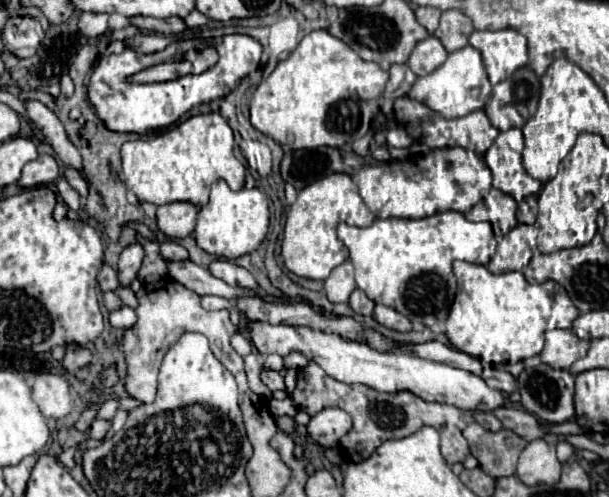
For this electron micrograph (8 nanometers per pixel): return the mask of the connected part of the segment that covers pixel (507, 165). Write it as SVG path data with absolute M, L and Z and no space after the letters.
M519 128L505 130L495 138L495 144L489 148L489 168L493 172L493 186L499 188L501 192L507 192L517 202L541 190L541 182L531 178L523 168L523 134Z

